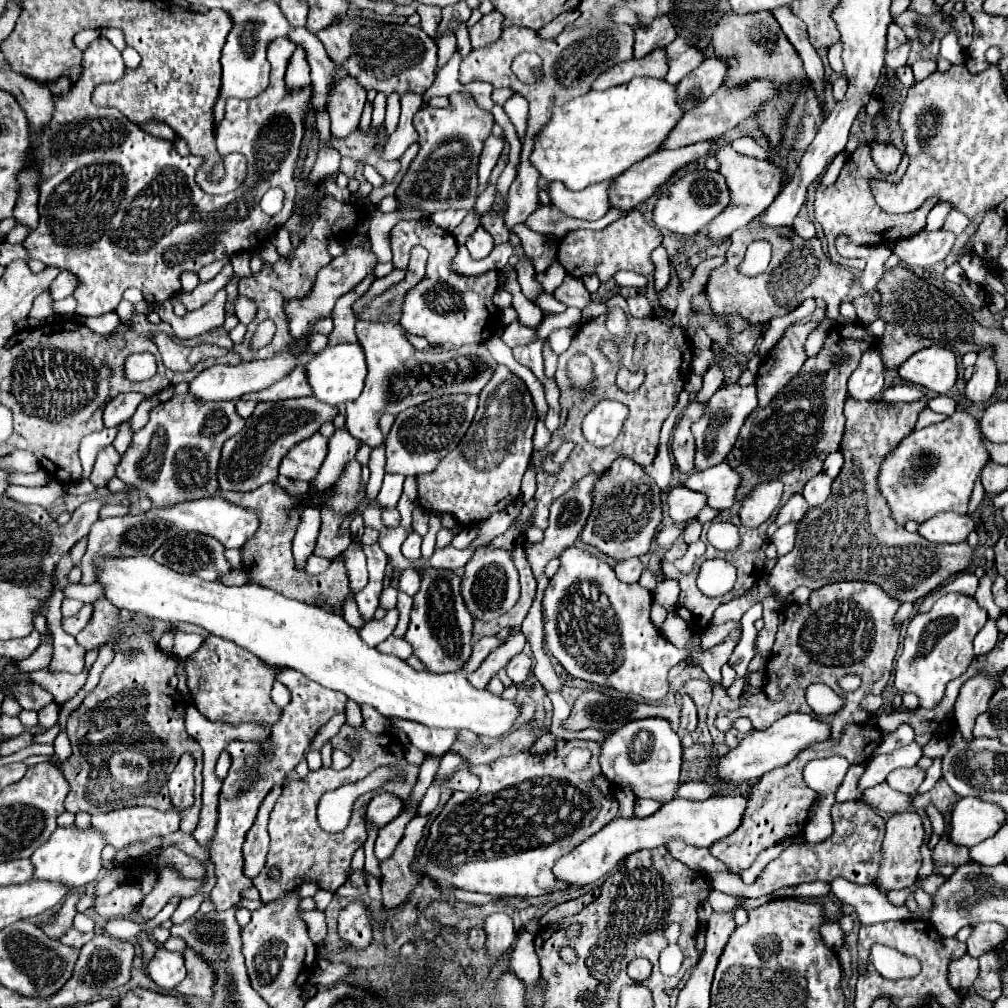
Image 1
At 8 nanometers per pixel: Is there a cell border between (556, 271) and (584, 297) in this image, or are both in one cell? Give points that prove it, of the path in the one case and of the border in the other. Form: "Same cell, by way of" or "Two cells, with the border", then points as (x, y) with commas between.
Two cells, with the border (553, 294), (554, 290), (556, 290), (556, 288), (559, 288), (562, 285), (562, 282), (564, 282), (566, 276), (568, 275)

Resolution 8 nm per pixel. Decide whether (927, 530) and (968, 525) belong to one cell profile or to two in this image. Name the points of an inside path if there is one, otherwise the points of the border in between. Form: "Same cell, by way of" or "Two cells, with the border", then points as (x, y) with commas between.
Same cell, by way of (928, 528)

